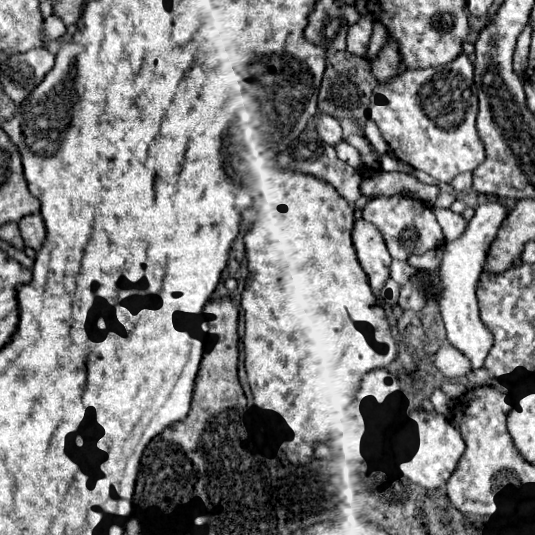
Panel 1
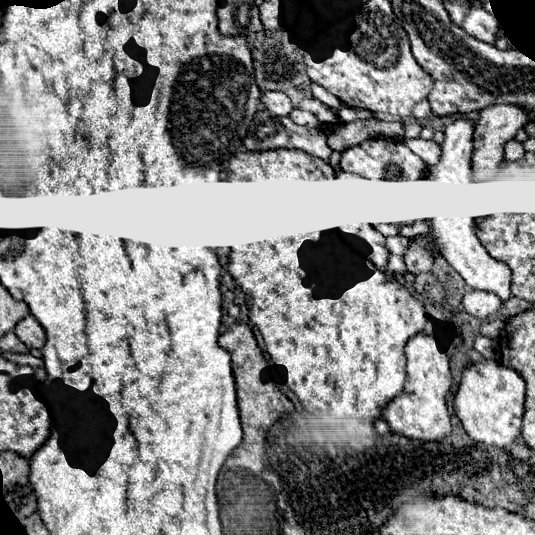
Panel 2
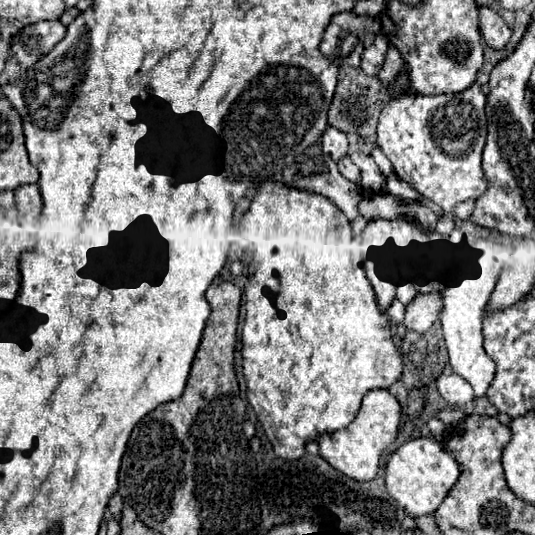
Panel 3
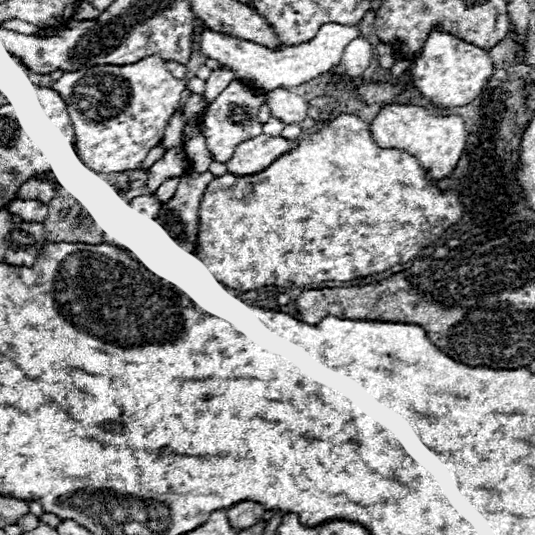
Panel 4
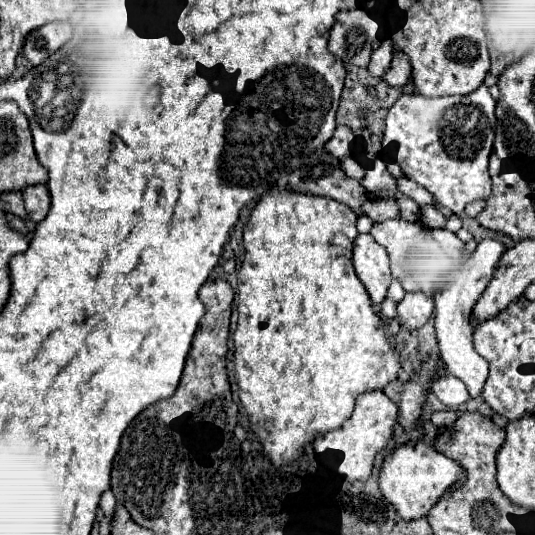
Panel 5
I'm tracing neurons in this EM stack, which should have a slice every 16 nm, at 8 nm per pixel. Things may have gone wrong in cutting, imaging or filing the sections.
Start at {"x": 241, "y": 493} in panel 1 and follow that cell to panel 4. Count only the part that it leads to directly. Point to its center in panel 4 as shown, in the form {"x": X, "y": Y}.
{"x": 495, "y": 299}

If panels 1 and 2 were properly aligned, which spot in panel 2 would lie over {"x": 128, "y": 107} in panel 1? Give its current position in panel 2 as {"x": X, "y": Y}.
{"x": 72, "y": 141}

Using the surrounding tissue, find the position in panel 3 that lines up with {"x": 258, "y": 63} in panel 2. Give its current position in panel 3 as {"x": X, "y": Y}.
{"x": 338, "y": 96}

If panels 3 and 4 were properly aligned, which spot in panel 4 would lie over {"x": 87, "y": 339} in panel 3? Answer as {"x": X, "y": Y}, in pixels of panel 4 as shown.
{"x": 372, "y": 441}

